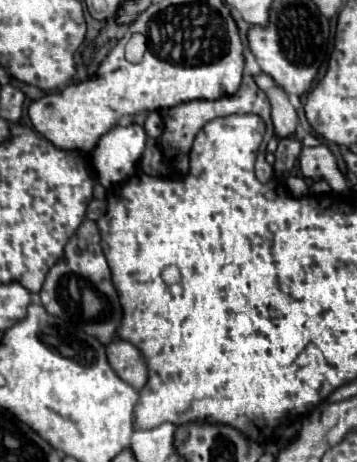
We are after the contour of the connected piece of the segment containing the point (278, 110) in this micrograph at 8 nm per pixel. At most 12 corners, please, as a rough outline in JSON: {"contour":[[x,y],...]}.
{"contour":[[266,74],[254,78],[272,104],[276,134],[292,136],[298,116],[286,92]]}

